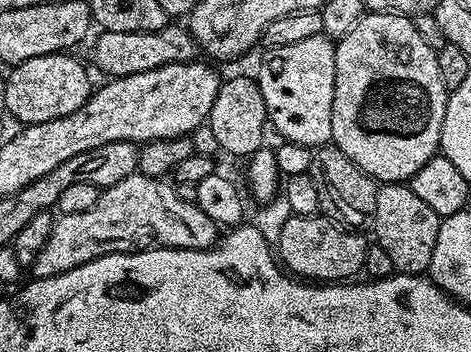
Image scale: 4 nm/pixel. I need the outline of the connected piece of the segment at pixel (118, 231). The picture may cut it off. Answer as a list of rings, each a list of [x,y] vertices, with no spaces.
[[[136,171],[121,179],[121,183],[113,183],[113,187],[102,190],[97,203],[93,203],[89,211],[81,211],[81,215],[56,216],[53,231],[49,231],[49,240],[35,257],[34,276],[61,275],[65,271],[73,271],[73,267],[81,267],[93,259],[114,253],[140,253],[146,249],[210,249],[220,240],[220,226],[209,219],[209,215],[205,215],[198,205],[182,200],[175,188],[170,180],[147,177]]]

